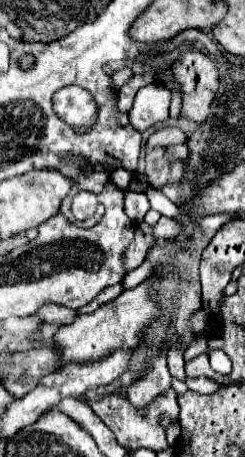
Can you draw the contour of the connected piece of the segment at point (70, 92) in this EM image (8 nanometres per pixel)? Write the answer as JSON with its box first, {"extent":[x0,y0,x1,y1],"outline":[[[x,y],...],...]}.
{"extent":[54,86,96,130],"outline":[[[80,86],[60,88],[54,94],[54,110],[64,122],[80,130],[86,130],[86,126],[92,124],[92,118],[96,118],[96,102],[90,92]]]}

